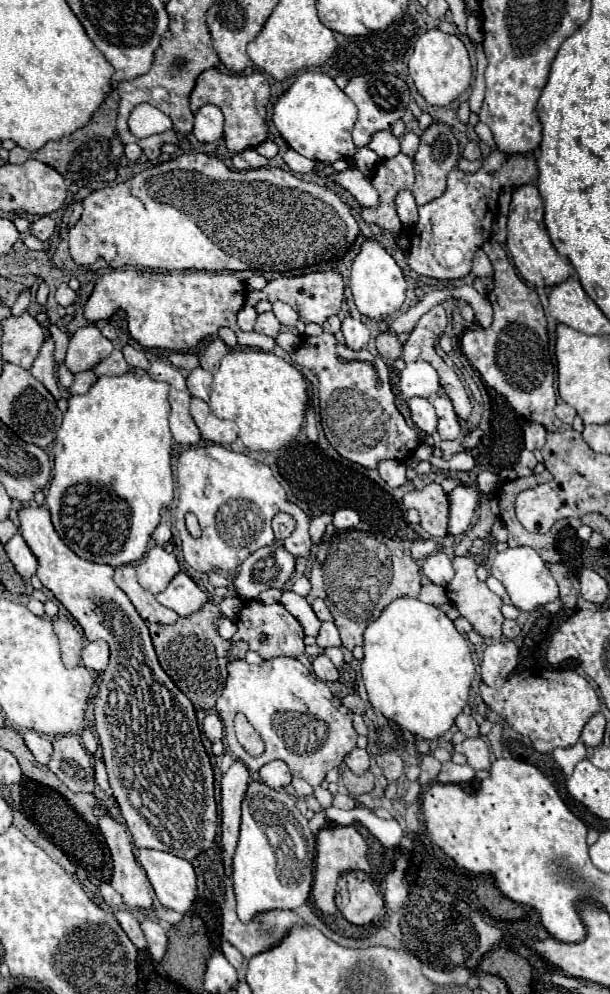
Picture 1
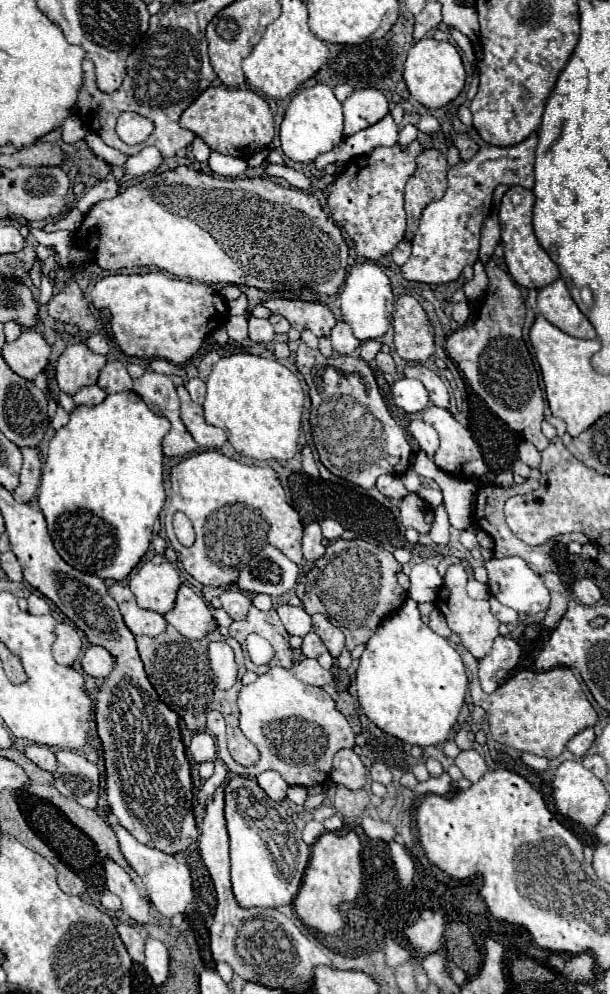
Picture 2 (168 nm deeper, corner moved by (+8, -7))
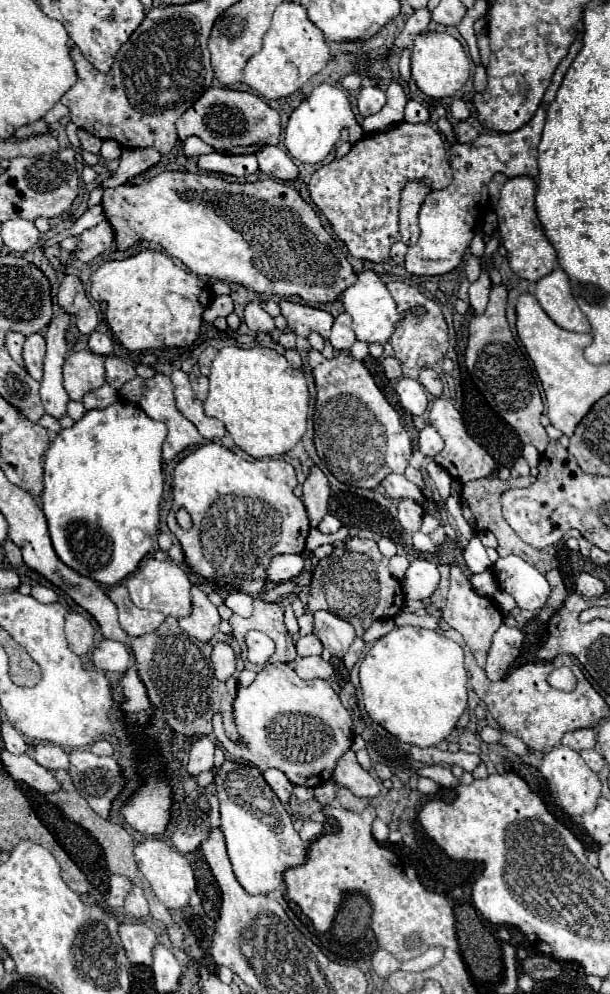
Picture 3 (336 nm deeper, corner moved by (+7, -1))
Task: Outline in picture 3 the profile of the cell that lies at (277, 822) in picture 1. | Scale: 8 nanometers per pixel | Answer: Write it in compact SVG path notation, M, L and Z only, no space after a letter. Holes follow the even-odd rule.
M225 760L221 768L215 770L215 786L217 786L217 798L219 798L219 812L221 812L221 832L225 834L227 854L233 864L233 872L239 880L239 884L249 894L267 894L271 890L283 890L283 872L291 866L299 866L305 862L307 846L299 838L299 834L293 830L291 816L275 796L275 792L265 782L259 768L249 764L239 764Z

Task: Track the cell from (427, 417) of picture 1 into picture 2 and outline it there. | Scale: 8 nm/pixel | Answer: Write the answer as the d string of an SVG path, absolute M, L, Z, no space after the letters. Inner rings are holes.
M410 420L408 432L416 438L416 442L420 444L420 448L428 456L434 456L434 452L438 448L438 432L430 424L424 424L424 420Z

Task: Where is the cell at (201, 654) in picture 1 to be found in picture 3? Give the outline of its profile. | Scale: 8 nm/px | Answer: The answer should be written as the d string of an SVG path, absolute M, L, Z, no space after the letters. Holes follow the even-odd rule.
M167 616L165 622L143 636L137 636L131 640L131 650L133 650L133 666L141 678L141 682L147 688L151 704L163 714L163 720L183 736L191 738L201 738L205 734L211 734L211 718L213 714L221 714L225 720L225 728L229 736L237 738L235 726L233 726L233 700L237 694L237 676L243 670L243 660L239 656L239 644L233 636L217 634L211 642L199 642L197 638L189 638L179 624L177 618ZM217 642L227 642L235 654L237 654L237 670L233 678L227 682L219 682L213 674L213 664L211 664L211 650Z

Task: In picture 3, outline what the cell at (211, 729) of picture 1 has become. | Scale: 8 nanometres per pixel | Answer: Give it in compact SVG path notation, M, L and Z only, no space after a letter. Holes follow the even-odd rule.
M201 736L199 740L195 740L189 752L187 774L197 778L201 772L213 770L213 750L215 750L215 744L207 736Z

